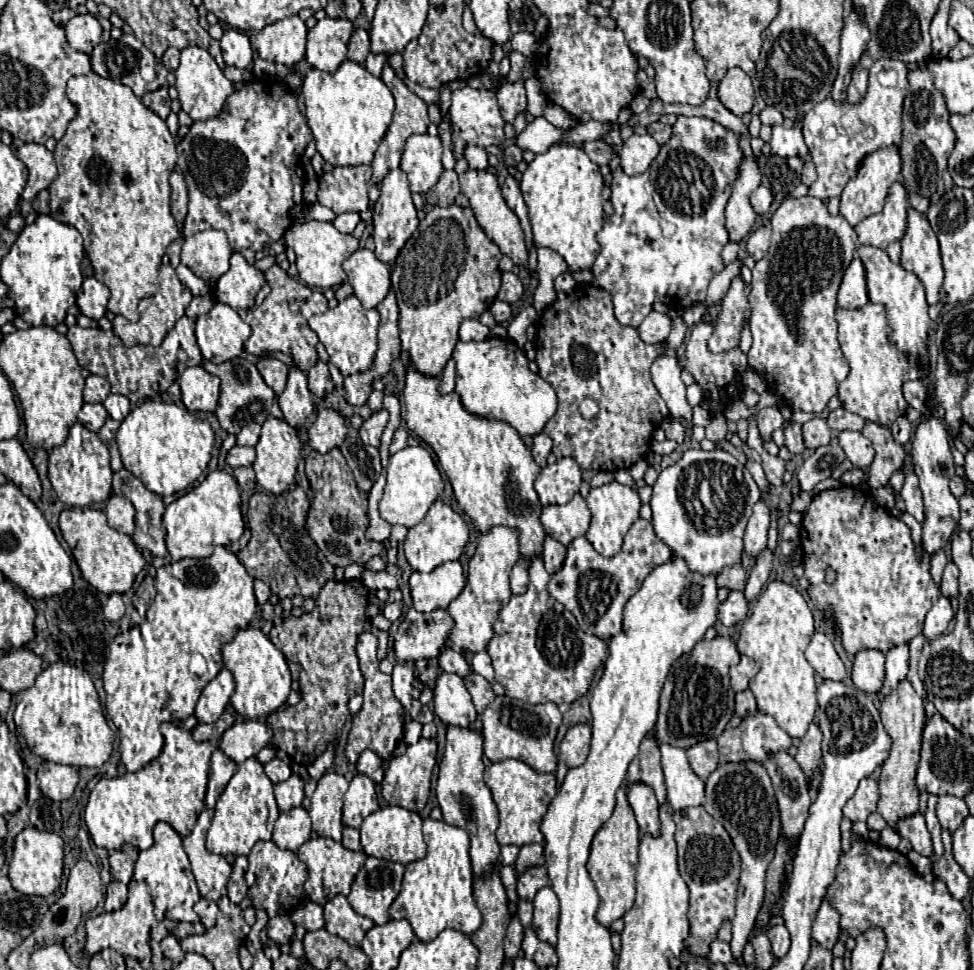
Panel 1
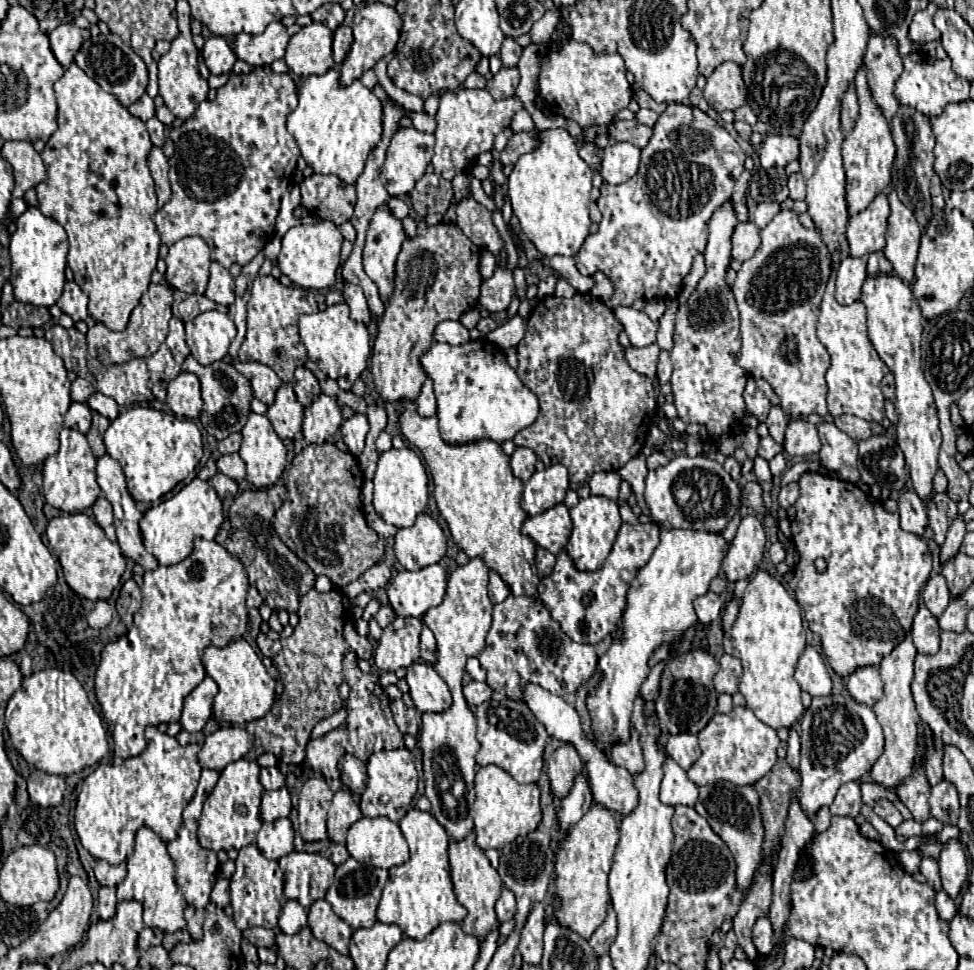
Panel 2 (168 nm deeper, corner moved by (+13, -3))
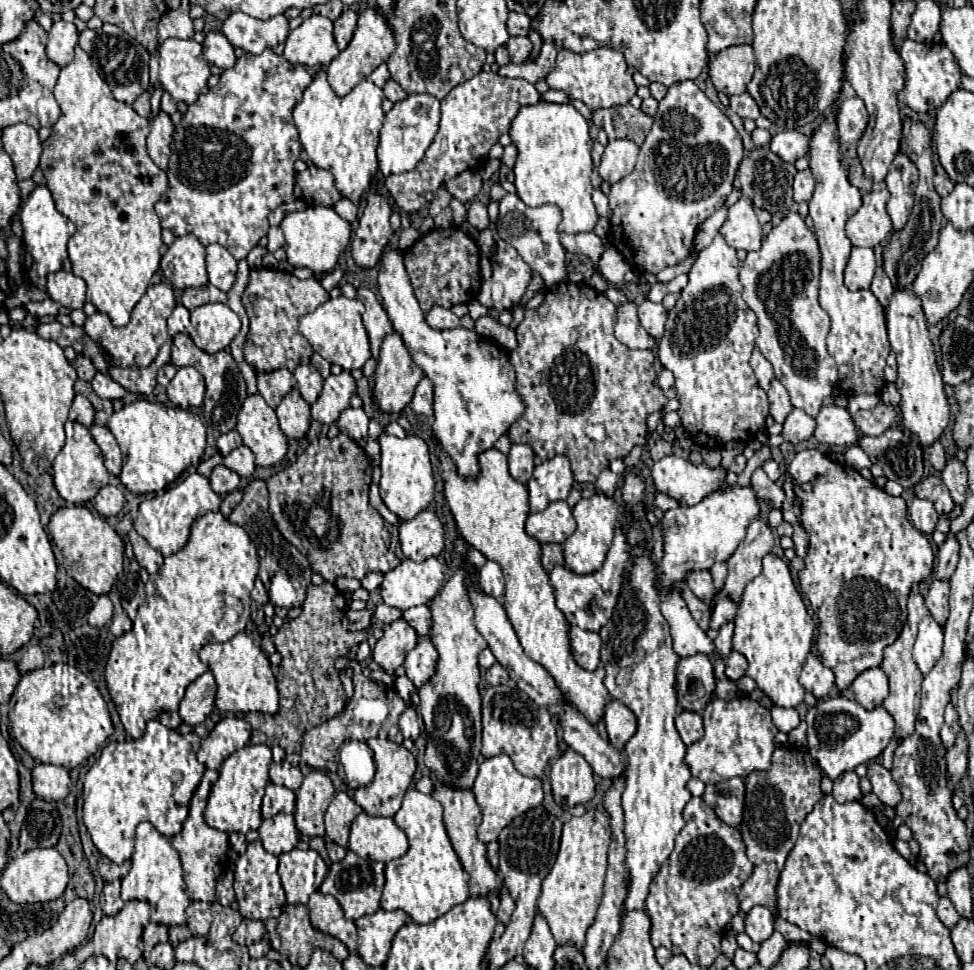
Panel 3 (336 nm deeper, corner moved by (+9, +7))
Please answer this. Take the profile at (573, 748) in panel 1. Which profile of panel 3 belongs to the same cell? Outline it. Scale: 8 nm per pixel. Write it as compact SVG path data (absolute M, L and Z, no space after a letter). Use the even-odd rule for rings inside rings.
M568 749L550 771L554 801L568 811L574 805L586 805L594 797L592 767L582 755Z

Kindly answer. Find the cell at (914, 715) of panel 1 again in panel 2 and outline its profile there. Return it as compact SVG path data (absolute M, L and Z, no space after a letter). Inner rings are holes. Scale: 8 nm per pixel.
M906 635L906 639L898 647L894 647L894 651L888 657L884 657L880 663L880 677L884 683L884 695L872 707L872 711L878 717L878 721L882 723L886 745L884 745L884 753L874 763L870 777L874 783L878 783L886 789L896 789L898 785L906 783L906 779L910 779L912 769L914 769L916 719L918 719L912 691L910 691L910 683L914 679L914 657L916 657L916 647L912 645L910 635Z

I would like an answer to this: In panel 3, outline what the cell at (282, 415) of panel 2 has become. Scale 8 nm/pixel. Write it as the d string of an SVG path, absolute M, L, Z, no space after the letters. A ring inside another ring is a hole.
M294 387L282 403L276 407L280 429L288 439L302 439L310 427L310 405L302 399L298 387Z

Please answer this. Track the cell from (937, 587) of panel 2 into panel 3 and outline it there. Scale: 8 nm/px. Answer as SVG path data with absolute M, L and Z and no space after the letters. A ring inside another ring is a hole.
M934 579L926 597L926 607L930 609L934 621L938 621L940 627L944 627L948 617L948 593L950 593L950 585L946 581Z

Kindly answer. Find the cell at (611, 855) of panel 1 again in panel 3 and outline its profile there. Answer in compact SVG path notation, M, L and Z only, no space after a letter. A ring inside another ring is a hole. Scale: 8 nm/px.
M590 809L582 817L572 817L564 823L556 863L542 881L542 891L536 905L538 915L548 921L558 945L574 945L576 949L584 947L584 935L594 923L598 905L602 901L608 845L610 821L602 811Z

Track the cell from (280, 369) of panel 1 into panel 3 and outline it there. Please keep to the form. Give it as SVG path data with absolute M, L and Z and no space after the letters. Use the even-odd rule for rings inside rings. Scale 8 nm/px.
M278 369L272 373L258 375L258 393L270 407L278 407L284 395L288 395L294 385L296 385L294 375L288 369Z

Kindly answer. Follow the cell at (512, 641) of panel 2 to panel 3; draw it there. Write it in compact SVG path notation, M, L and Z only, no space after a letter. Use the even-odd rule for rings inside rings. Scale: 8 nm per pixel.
M572 627L570 643L572 643L576 663L586 671L594 671L600 663L600 645L602 645L600 635L580 629L580 627Z

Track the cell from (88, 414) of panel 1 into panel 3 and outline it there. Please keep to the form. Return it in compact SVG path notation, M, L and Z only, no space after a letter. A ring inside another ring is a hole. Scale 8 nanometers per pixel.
M76 395L72 407L70 407L70 421L78 421L86 427L94 423L94 407L84 395Z

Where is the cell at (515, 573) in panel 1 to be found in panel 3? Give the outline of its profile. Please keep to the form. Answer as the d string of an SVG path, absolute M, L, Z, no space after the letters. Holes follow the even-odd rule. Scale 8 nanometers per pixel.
M486 561L486 565L480 569L478 581L480 581L480 587L488 595L494 595L496 599L504 597L504 575L502 575L502 569L498 563Z

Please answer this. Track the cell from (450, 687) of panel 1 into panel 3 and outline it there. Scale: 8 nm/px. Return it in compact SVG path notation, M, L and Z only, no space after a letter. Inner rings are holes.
M420 637L418 645L406 655L404 661L408 679L416 687L422 687L436 673L436 661L438 661L438 651L434 649L432 641L428 637Z

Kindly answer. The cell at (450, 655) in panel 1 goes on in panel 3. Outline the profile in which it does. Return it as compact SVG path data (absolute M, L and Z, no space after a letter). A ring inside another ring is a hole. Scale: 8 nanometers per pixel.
M418 605L418 607L402 611L402 619L418 633L418 637L426 637L430 631L430 625L432 625L428 605Z

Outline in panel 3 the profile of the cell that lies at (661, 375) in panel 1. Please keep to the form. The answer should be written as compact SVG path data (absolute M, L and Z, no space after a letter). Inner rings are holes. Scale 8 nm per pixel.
M626 301L616 309L616 339L630 349L654 349L656 339L644 331L636 309L634 301Z

